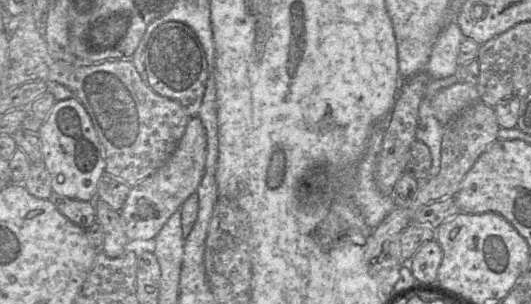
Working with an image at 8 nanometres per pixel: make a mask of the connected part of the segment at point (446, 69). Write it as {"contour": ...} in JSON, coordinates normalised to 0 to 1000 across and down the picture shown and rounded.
{"contour":[[[859,72],[846,76],[832,99],[800,217],[800,237],[810,257],[832,260],[863,234],[861,188],[866,148],[876,125]]]}

